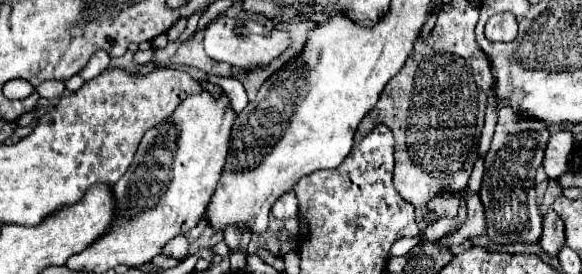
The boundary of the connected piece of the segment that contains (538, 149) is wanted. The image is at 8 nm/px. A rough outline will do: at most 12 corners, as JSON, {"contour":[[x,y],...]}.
{"contour":[[500,106],[480,190],[492,242],[536,242],[548,126]]}

